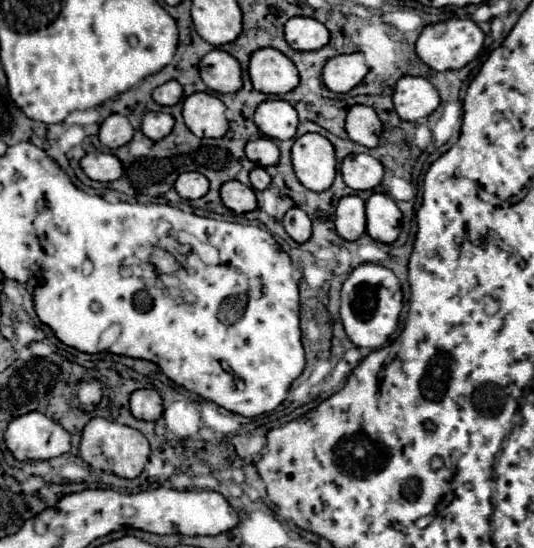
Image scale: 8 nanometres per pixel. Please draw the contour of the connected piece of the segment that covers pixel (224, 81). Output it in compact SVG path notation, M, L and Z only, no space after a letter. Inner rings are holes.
M215 48L207 52L199 62L199 74L207 88L213 92L229 94L241 88L241 66L227 52Z

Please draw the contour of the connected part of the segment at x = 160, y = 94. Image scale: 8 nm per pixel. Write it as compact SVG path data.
M175 80L165 82L165 84L161 84L161 86L157 86L153 90L153 100L157 104L161 104L161 106L173 106L173 104L177 104L181 100L181 96L183 96L183 88Z

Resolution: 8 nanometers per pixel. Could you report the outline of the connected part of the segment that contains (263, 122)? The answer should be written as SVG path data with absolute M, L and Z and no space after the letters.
M265 100L255 110L255 124L265 136L273 140L287 140L295 136L297 112L285 100Z

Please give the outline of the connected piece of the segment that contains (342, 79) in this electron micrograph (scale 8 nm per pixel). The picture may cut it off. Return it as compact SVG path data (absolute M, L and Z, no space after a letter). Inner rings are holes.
M361 52L343 54L327 60L323 66L323 82L331 92L349 92L367 74L367 64Z

